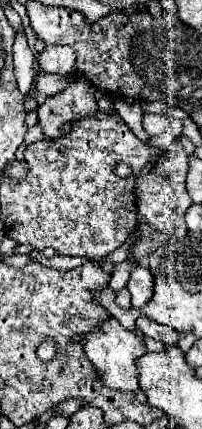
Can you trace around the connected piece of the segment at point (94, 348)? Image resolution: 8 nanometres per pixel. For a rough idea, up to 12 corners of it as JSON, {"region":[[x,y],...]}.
{"region":[[118,320],[84,336],[84,350],[102,382],[140,390],[138,334]]}

